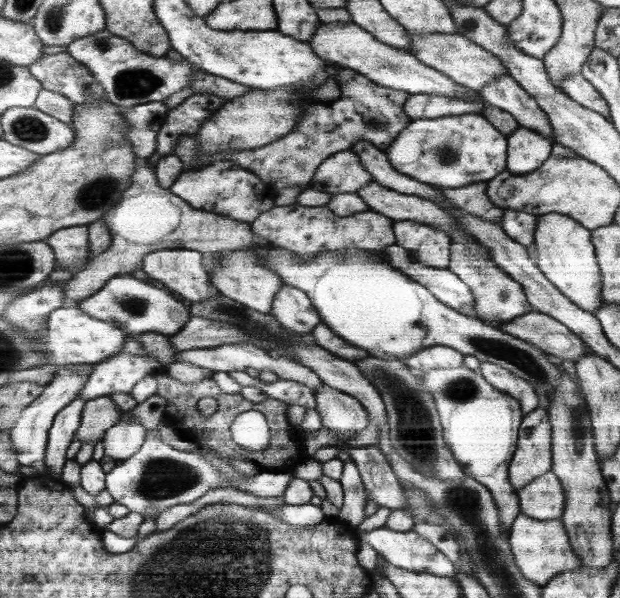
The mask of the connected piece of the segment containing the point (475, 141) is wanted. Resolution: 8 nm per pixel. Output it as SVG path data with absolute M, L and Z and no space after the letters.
M477 113L444 116L441 119L414 119L393 145L384 151L396 171L431 186L458 188L488 182L508 168L508 137Z

